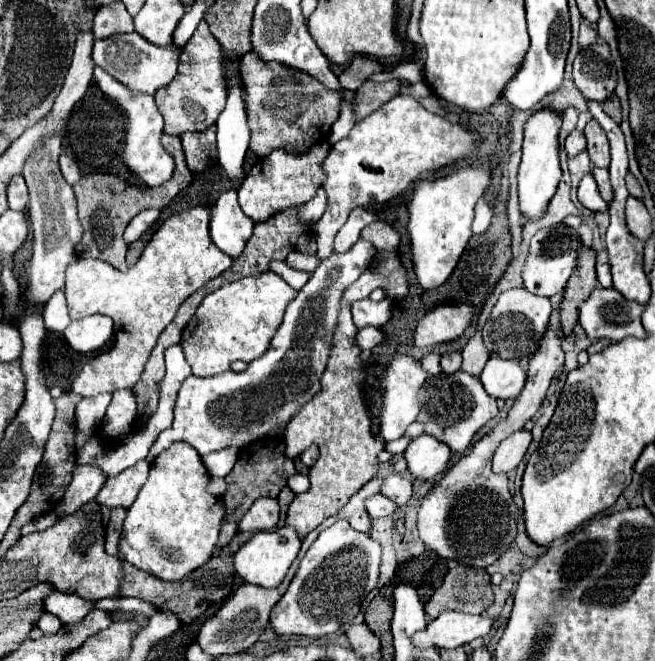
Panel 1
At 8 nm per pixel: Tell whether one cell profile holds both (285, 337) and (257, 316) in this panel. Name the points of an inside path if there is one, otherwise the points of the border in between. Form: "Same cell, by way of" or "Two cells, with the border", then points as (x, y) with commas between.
Two cells, with the border (248, 362), (258, 359), (267, 351), (272, 338), (283, 322), (286, 308), (295, 299), (298, 292)

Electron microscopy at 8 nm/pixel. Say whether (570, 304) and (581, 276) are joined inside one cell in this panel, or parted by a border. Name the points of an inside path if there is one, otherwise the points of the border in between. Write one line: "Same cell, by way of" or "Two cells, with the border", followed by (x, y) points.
Same cell, by way of (576, 288)

